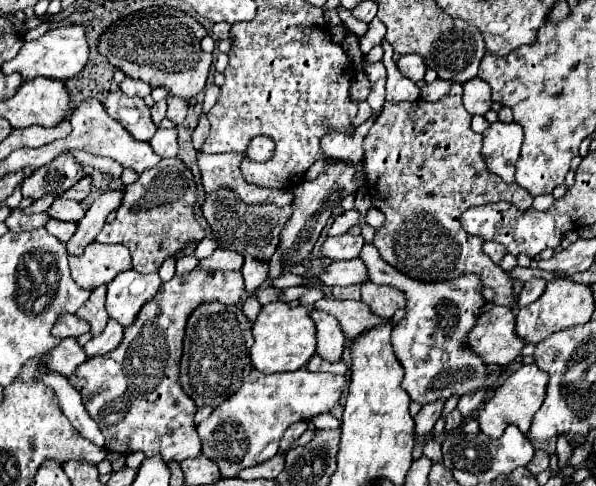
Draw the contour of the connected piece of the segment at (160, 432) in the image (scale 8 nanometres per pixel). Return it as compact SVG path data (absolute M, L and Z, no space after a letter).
M197 268L175 274L143 304L135 324L125 328L123 340L113 352L87 358L75 368L69 380L79 390L87 412L99 424L107 452L143 452L145 456L161 456L163 460L177 462L195 458L201 452L201 440L193 422L197 406L179 384L179 360L183 354L187 316L191 316L199 304L215 300L221 304L237 304L243 292L239 270L209 272Z

